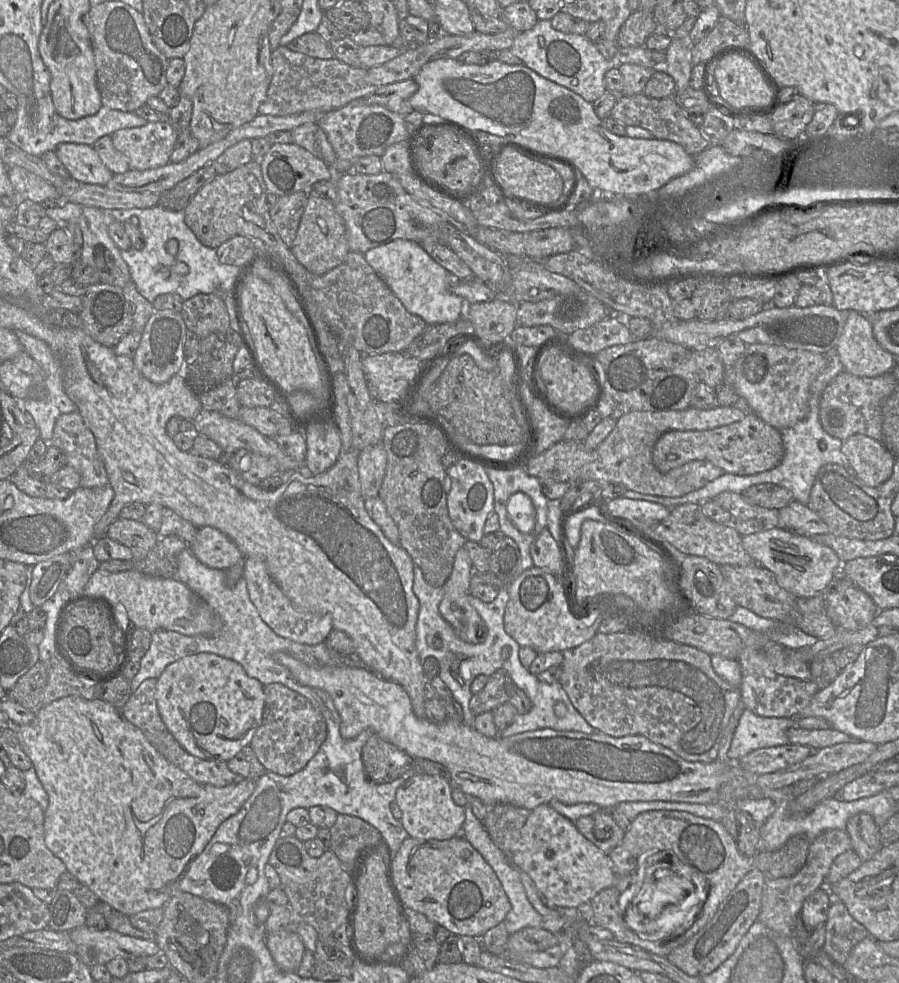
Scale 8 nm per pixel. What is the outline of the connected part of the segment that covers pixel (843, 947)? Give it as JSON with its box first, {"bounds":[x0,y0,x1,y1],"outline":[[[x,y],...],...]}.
{"bounds":[822,900,868,965],"outline":[[[833,900],[824,923],[826,930],[822,949],[833,962],[843,965],[853,947],[868,937],[868,932],[854,920],[843,903]]]}

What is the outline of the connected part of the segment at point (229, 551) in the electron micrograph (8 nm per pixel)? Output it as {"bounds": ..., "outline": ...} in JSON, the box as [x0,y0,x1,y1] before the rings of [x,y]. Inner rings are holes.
{"bounds":[188,526,245,570],"outline":[[[211,526],[198,528],[194,541],[188,547],[201,563],[213,569],[227,570],[242,564],[245,559],[228,536]]]}

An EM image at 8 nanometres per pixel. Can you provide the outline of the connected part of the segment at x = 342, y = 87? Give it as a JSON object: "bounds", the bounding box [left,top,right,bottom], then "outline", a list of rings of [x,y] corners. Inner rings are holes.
{"bounds":[258,45,378,116],"outline":[[[283,45],[272,51],[271,63],[273,77],[267,96],[258,108],[262,115],[287,116],[309,110],[330,112],[362,99],[378,88],[368,82],[368,69],[350,66],[336,58],[310,57]]]}

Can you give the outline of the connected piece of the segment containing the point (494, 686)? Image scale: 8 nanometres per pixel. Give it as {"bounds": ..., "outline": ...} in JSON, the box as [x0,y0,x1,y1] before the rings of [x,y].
{"bounds":[469,669,532,715],"outline":[[[499,669],[488,677],[486,685],[472,694],[469,708],[473,715],[492,712],[503,703],[511,703],[518,714],[527,713],[532,702],[527,694],[512,680],[505,669]]]}

